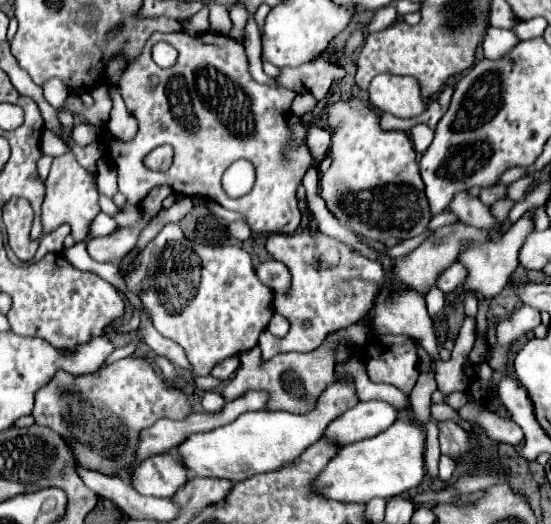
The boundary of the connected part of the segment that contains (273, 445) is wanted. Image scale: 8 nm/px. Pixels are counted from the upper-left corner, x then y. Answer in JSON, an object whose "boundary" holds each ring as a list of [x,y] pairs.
{"boundary":[[[350,376],[344,380],[336,380],[328,386],[312,412],[308,414],[292,414],[282,410],[258,410],[258,412],[244,412],[232,424],[220,426],[210,432],[192,434],[184,444],[176,448],[178,456],[186,464],[186,468],[196,476],[206,478],[228,478],[232,482],[240,482],[252,478],[260,472],[280,470],[284,464],[294,462],[312,442],[322,438],[328,422],[356,406],[358,396]]]}

